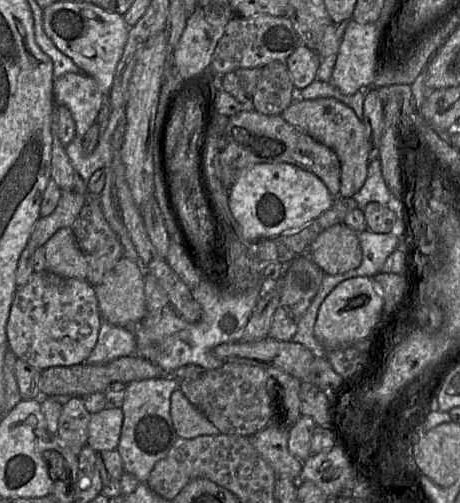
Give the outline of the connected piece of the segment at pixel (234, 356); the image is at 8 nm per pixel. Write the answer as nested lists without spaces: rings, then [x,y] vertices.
[[[268,337],[253,342],[232,342],[215,346],[212,349],[212,355],[224,363],[239,363],[252,366],[259,366],[265,370],[275,367],[295,376],[302,383],[313,383],[313,361],[315,353],[300,343],[293,341],[278,340]]]

